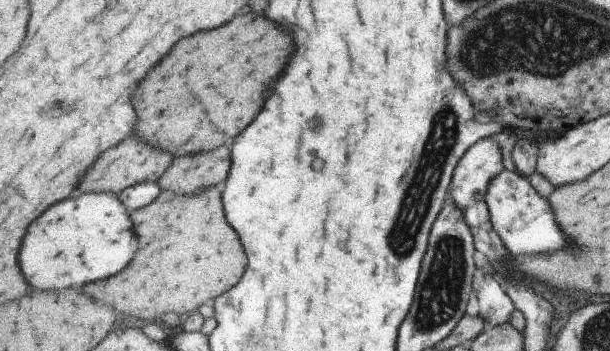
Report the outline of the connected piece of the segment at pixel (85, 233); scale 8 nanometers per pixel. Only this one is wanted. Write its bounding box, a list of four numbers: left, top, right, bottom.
[19,193,139,291]

